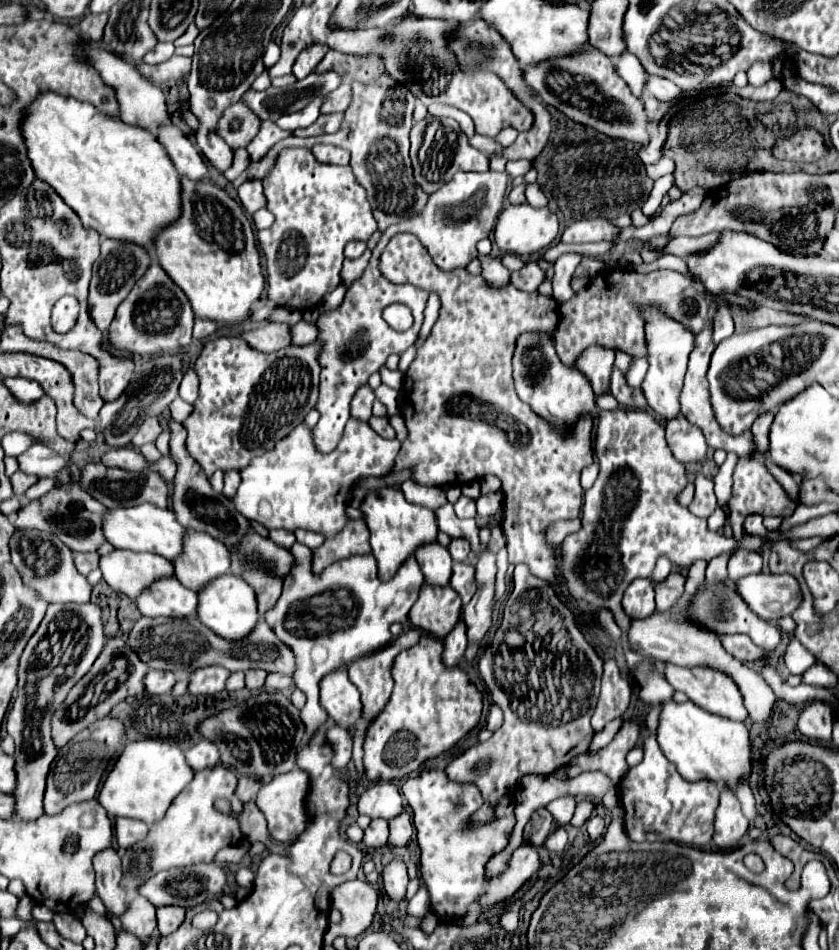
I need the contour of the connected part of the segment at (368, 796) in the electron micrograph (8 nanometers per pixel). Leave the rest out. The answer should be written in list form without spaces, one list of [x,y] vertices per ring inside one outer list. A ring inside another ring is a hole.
[[[376,783],[370,789],[366,789],[360,795],[358,801],[358,811],[360,815],[368,817],[382,817],[382,819],[392,819],[400,815],[402,809],[402,797],[400,791],[394,783]]]

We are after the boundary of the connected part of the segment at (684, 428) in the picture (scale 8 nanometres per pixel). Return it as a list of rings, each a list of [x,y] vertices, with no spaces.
[[[682,413],[664,421],[666,441],[672,455],[682,463],[702,463],[708,455],[708,443],[698,427],[686,421]]]

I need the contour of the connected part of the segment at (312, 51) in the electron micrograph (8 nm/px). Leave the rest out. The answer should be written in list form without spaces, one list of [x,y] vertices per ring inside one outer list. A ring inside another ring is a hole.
[[[310,45],[310,47],[306,47],[306,49],[298,55],[298,59],[296,59],[296,63],[294,63],[294,71],[292,71],[292,73],[296,75],[296,79],[302,79],[302,77],[306,77],[310,71],[314,71],[316,65],[324,59],[326,51],[328,51],[326,45]]]

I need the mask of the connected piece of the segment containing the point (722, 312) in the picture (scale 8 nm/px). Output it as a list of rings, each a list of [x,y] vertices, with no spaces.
[[[720,307],[714,319],[714,333],[712,339],[714,343],[720,343],[722,339],[730,337],[734,333],[734,321],[732,321],[732,313],[726,307]]]

